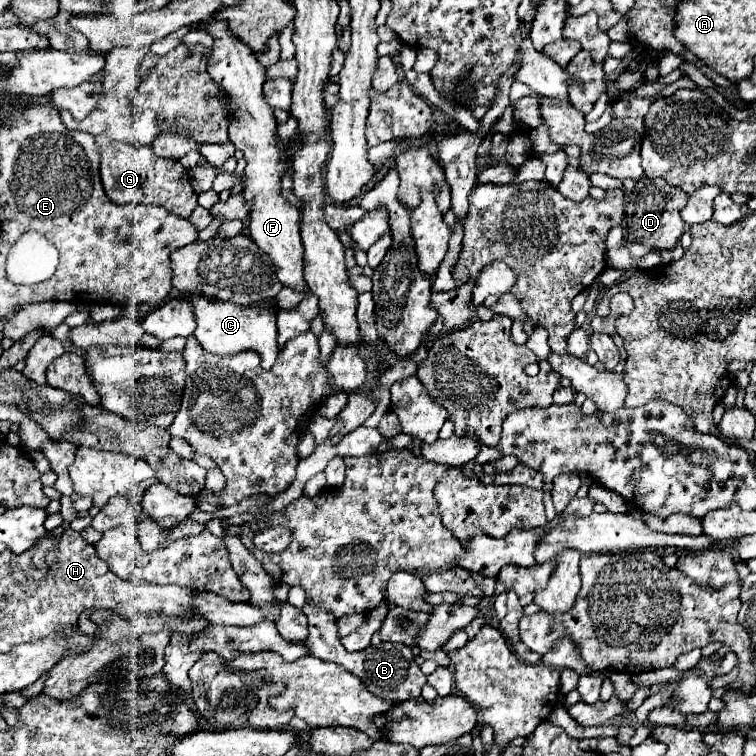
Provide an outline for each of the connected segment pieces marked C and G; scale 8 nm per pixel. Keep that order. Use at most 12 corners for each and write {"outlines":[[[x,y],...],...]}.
{"outlines":[[[199,293],[193,335],[217,355],[279,353],[275,307],[243,307]],[[95,137],[105,193],[187,219],[187,169],[147,145]]]}

